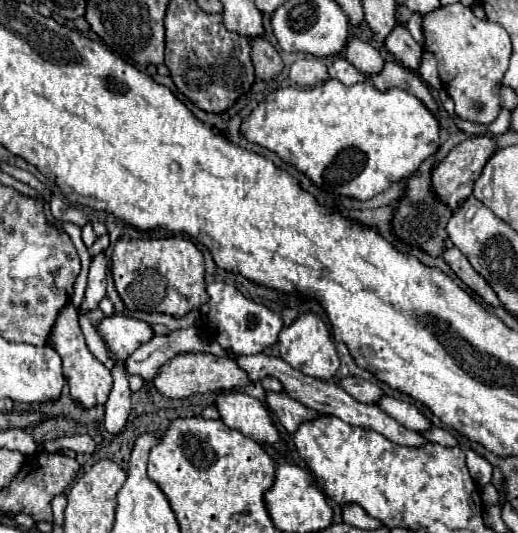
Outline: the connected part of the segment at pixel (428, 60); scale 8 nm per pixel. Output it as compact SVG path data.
M423 50L423 54L421 54L421 60L419 60L419 74L421 74L421 78L429 84L429 86L433 86L433 88L441 88L441 80L439 80L439 74L437 74L437 60L435 60L435 56L431 54L431 52L427 52L427 50Z

